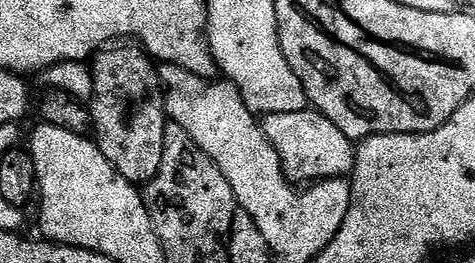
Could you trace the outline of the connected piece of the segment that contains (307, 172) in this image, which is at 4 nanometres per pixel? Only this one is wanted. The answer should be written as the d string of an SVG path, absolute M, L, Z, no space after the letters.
M306 110L295 114L271 114L264 117L263 127L271 146L275 146L275 154L279 156L285 179L294 185L309 186L314 182L345 178L352 173L355 155L354 141L349 140L347 134L343 134L343 130L339 130L339 126L335 126L335 122L331 122L331 118L327 118L322 112Z

